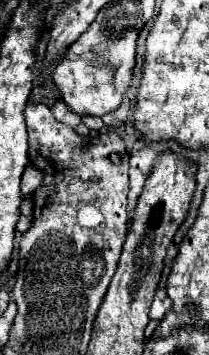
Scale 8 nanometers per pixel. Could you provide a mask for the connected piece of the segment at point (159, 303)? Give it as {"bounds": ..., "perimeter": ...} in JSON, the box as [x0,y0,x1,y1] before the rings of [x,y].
{"bounds":[150,288,168,320],"perimeter":[[[160,288],[160,290],[154,294],[154,302],[152,302],[152,308],[150,308],[150,318],[152,318],[152,320],[162,320],[164,314],[166,314],[166,304],[168,304],[168,300],[166,300],[166,290]]]}

